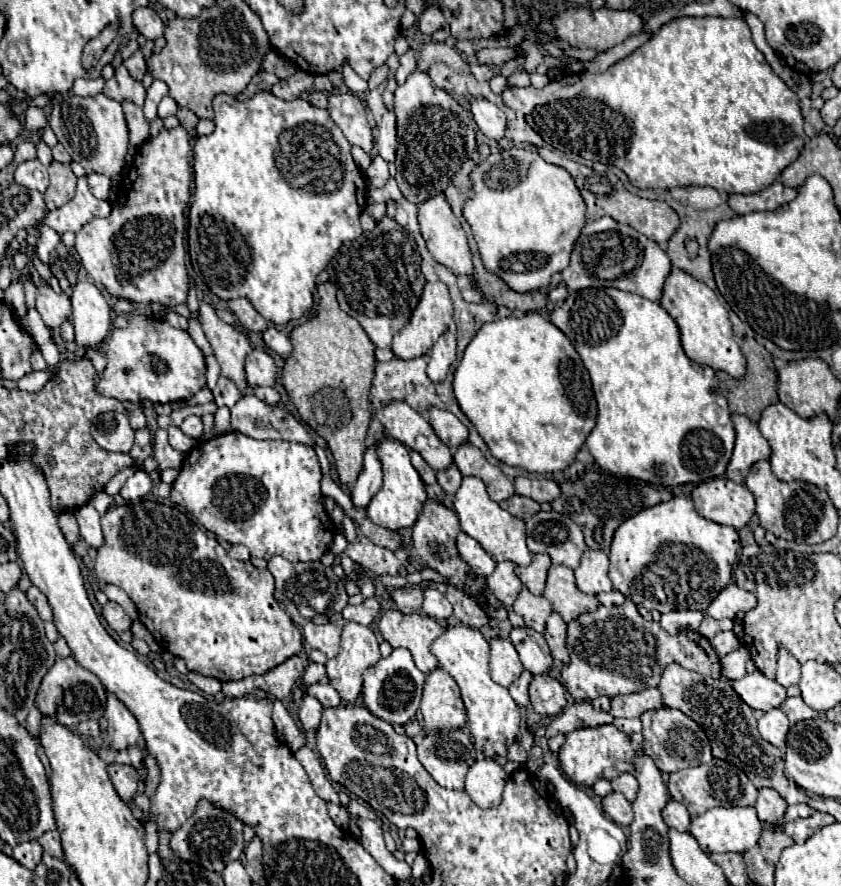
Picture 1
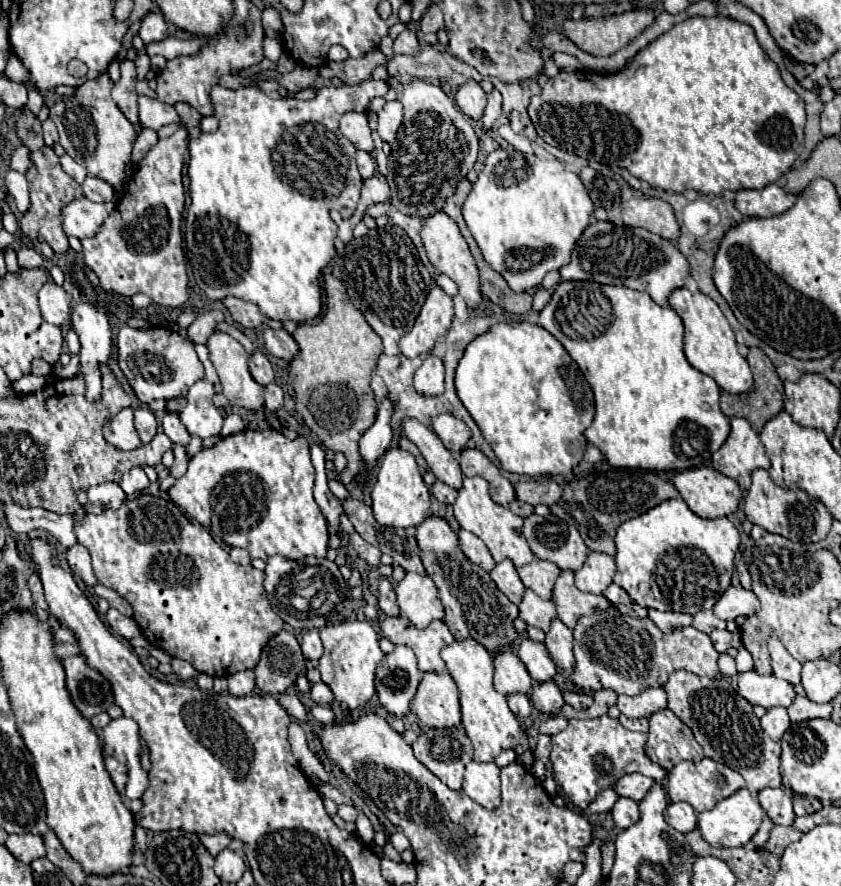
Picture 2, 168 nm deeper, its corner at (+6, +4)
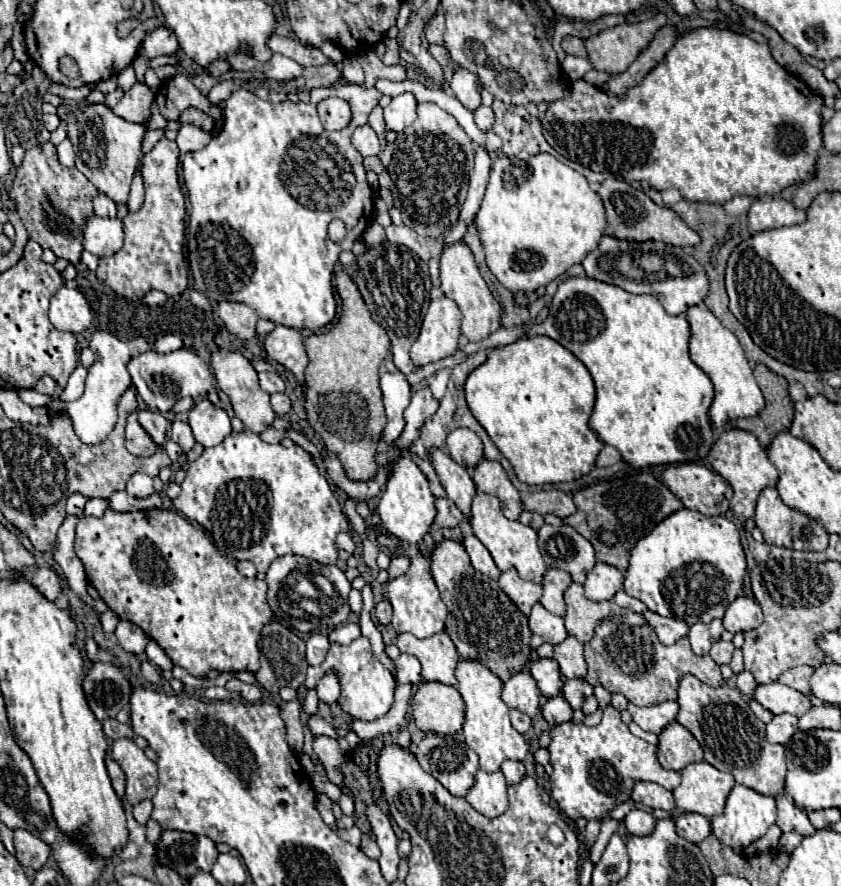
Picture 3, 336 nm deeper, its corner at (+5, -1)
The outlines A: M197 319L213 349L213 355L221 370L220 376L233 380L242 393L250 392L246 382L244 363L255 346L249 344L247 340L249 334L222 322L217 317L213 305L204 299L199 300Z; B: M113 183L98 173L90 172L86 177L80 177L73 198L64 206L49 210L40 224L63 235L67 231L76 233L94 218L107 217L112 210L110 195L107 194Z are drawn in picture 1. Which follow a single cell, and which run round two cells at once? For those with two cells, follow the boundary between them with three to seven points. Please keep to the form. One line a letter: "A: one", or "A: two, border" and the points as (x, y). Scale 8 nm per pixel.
A: one
B: two, border (86, 176), (90, 191), (97, 198), (108, 199)

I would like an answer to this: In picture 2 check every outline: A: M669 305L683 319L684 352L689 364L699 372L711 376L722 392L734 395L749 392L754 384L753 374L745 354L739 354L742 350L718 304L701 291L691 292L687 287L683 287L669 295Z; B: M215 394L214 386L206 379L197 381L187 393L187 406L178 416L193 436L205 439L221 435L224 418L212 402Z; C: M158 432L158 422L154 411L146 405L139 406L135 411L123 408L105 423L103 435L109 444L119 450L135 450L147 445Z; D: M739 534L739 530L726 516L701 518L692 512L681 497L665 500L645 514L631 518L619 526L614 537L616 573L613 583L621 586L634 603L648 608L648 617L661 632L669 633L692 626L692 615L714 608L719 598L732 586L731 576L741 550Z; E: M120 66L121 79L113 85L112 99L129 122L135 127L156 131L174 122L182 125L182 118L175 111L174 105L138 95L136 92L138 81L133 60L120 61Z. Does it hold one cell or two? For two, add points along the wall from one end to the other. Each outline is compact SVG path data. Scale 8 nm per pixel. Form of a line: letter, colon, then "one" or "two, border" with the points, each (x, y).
A: one
B: one
C: two, border (134, 411), (133, 425), (142, 443)
D: two, border (648, 609), (652, 607), (658, 610), (671, 610), (691, 615)
E: two, border (139, 96), (137, 98), (139, 126)

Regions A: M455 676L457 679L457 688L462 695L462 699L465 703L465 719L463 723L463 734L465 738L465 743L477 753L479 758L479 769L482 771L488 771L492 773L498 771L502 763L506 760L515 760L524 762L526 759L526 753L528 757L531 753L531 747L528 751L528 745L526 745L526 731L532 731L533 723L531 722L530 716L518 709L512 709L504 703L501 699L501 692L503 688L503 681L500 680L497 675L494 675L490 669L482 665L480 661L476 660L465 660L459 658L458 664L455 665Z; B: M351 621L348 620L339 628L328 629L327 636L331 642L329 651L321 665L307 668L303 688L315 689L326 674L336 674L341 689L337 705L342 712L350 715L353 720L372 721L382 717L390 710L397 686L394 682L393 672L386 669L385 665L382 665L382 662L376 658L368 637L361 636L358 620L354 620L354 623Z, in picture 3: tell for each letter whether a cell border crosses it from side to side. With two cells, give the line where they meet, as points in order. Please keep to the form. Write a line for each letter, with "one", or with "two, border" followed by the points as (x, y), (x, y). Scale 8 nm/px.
A: two, border (511, 710), (508, 713), (511, 724), (520, 733), (525, 735)
B: two, border (360, 636), (354, 638), (348, 644), (331, 643)

